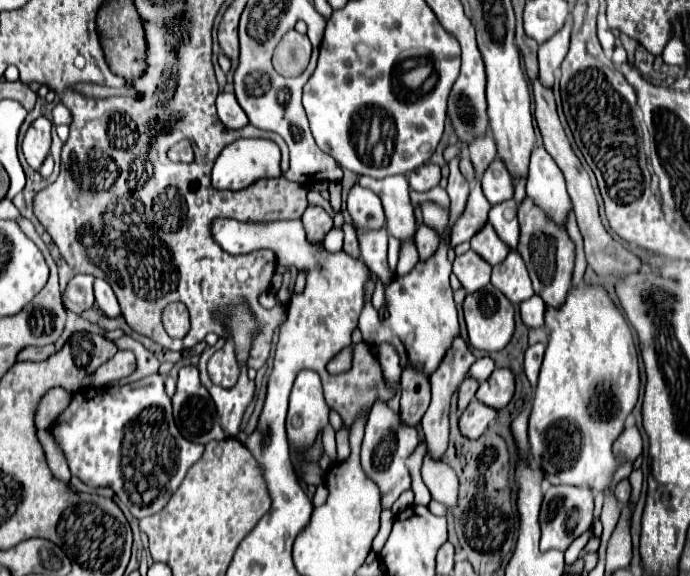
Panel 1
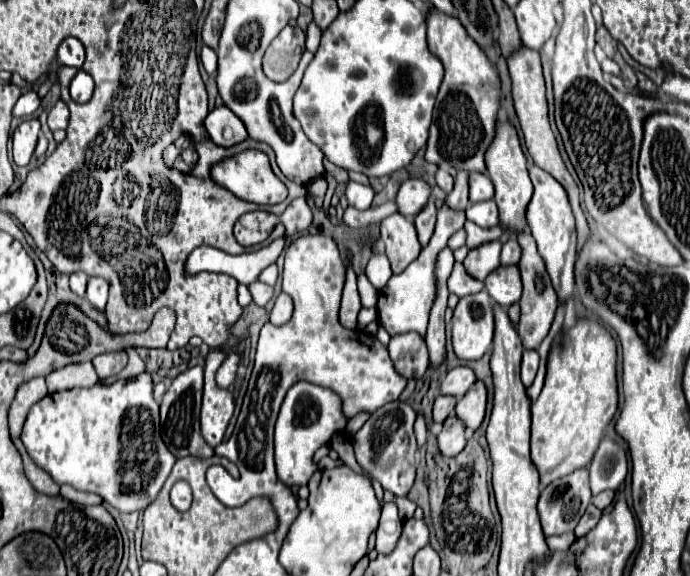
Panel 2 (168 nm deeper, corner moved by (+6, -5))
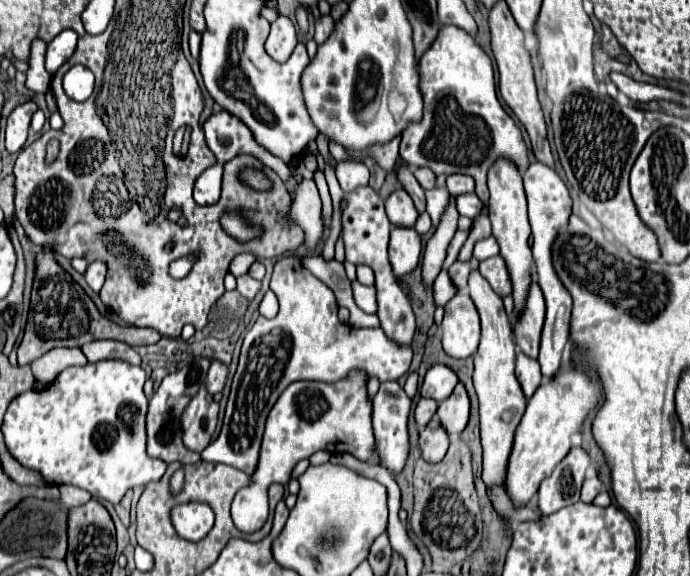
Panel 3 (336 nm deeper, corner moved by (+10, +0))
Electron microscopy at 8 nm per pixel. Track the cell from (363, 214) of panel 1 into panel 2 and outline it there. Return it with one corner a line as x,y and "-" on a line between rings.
350,180
346,184
346,198
348,198
350,206
354,206
358,210
368,210
372,204
372,198
374,198
374,190
366,184

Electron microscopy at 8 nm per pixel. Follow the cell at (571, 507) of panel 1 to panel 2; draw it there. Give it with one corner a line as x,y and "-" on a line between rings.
578,468
548,484
538,500
542,530
546,536
570,532
590,504
588,468

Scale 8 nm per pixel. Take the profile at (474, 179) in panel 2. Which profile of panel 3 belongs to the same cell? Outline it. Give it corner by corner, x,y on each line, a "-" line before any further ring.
448,175
446,187
452,195
462,195
462,193
472,193
474,191
474,179
468,175

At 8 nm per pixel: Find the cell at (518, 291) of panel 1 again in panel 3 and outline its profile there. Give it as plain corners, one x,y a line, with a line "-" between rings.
500,255
482,261
480,263
480,273
490,283
490,287
494,289
494,293
498,293
500,297
512,295
510,273
506,271
506,261

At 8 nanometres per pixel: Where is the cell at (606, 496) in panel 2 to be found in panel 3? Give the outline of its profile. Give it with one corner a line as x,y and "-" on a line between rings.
590,471
586,481
584,481
584,485
582,485
582,501
584,503
592,503
594,497
600,493
600,489
602,489
602,481

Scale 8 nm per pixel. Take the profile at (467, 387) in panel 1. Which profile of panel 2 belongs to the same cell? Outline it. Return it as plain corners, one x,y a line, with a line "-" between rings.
438,396
434,402
434,410
432,410
432,418
436,424
442,424
446,420
446,416
454,410
454,404
458,400
454,396

